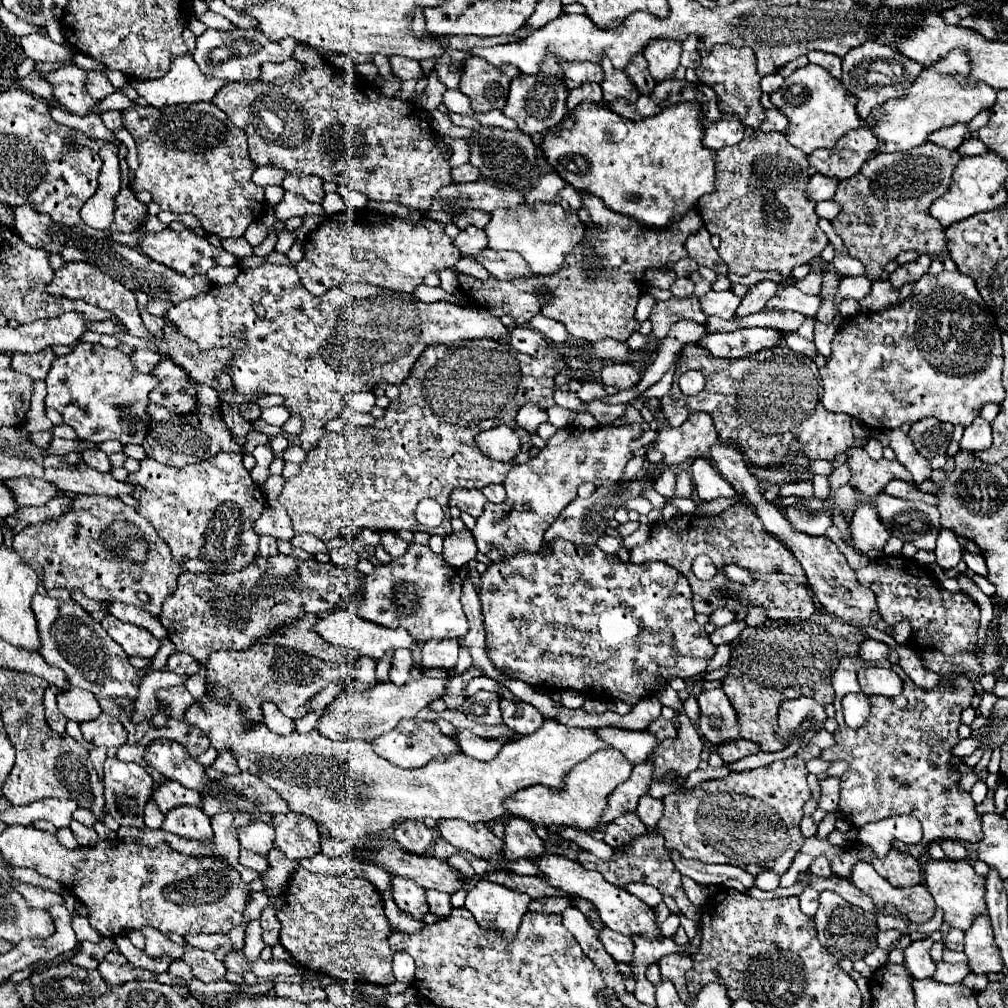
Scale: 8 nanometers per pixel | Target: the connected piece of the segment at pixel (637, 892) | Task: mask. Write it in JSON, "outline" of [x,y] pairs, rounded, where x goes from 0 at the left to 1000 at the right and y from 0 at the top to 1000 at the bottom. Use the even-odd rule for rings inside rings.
{"outline":[[[626,875],[626,877],[622,877],[620,883],[624,887],[628,887],[628,889],[632,889],[634,893],[638,893],[640,897],[644,897],[646,901],[650,901],[656,895],[656,885],[652,881],[648,881],[648,879],[634,877],[634,875]]]}

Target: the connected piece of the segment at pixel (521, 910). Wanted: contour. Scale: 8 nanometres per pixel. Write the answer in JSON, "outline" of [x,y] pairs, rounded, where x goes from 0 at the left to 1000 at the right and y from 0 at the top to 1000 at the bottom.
{"outline":[[[477,873],[469,883],[465,883],[461,901],[469,907],[477,921],[491,923],[499,931],[509,933],[525,895],[527,891],[523,887]]]}

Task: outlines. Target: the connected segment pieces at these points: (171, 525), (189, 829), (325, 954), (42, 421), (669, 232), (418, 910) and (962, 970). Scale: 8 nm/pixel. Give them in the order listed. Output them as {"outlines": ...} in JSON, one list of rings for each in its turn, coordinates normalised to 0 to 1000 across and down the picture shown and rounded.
{"outlines":[[[[219,448],[211,456],[188,460],[184,464],[162,462],[152,454],[144,454],[138,460],[138,466],[126,470],[124,474],[126,480],[136,484],[132,488],[132,494],[136,496],[134,506],[150,518],[150,522],[168,542],[172,556],[176,556],[182,565],[199,569],[229,569],[251,558],[257,542],[257,532],[251,528],[251,518],[259,512],[265,496],[259,484],[249,476],[237,450]]],[[[180,800],[180,802],[172,802],[170,806],[166,806],[160,821],[164,825],[189,831],[189,833],[211,831],[207,810],[199,802],[191,802],[191,800]]],[[[295,861],[289,875],[283,881],[285,895],[275,905],[275,911],[279,915],[277,935],[283,938],[283,942],[291,948],[291,952],[307,960],[309,964],[322,966],[334,972],[342,974],[364,974],[364,976],[376,976],[384,978],[392,972],[388,954],[390,944],[386,944],[384,929],[390,923],[382,905],[380,905],[380,893],[376,883],[362,871],[346,871],[342,867],[309,867],[301,861]]],[[[35,379],[35,389],[31,395],[31,407],[27,409],[25,427],[27,429],[51,429],[53,419],[45,411],[45,379]]],[[[578,192],[578,204],[584,208],[592,224],[582,226],[578,242],[563,254],[563,270],[509,280],[499,280],[489,274],[483,278],[473,278],[469,274],[451,270],[459,294],[495,315],[501,312],[509,313],[513,321],[523,321],[531,312],[539,312],[557,319],[572,337],[576,335],[582,339],[592,339],[608,335],[612,339],[620,339],[626,329],[634,325],[628,312],[638,288],[640,268],[656,264],[668,266],[670,260],[682,254],[680,238],[684,230],[689,230],[697,222],[689,206],[684,208],[674,220],[660,226],[644,226],[624,214],[610,212],[588,194]]],[[[390,871],[388,877],[390,877],[390,891],[396,903],[408,907],[412,913],[420,913],[420,909],[426,903],[422,881],[414,879],[410,873],[404,871]]],[[[938,952],[928,954],[928,956],[930,956],[930,962],[926,966],[926,972],[932,972],[936,976],[949,976],[961,964],[961,958],[959,956],[941,956]]]]}

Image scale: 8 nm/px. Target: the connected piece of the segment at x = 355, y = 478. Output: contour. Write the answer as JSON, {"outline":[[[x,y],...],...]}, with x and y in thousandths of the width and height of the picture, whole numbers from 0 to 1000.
{"outline":[[[463,337],[457,341],[432,341],[422,345],[414,361],[410,361],[406,375],[400,379],[396,397],[390,397],[382,405],[384,411],[380,417],[374,417],[368,425],[352,425],[346,431],[324,429],[316,437],[316,442],[305,450],[299,468],[283,478],[277,498],[285,506],[293,530],[311,530],[320,538],[340,532],[357,550],[365,542],[377,539],[376,526],[394,528],[402,524],[414,528],[416,518],[412,516],[412,504],[418,494],[430,494],[443,506],[449,484],[479,484],[481,480],[499,478],[505,462],[477,450],[469,437],[471,431],[475,425],[495,421],[511,423],[511,411],[523,399],[535,401],[541,407],[549,403],[551,373],[555,369],[557,355],[551,347],[543,345],[537,345],[533,353],[513,349],[509,343],[493,337]]]}

